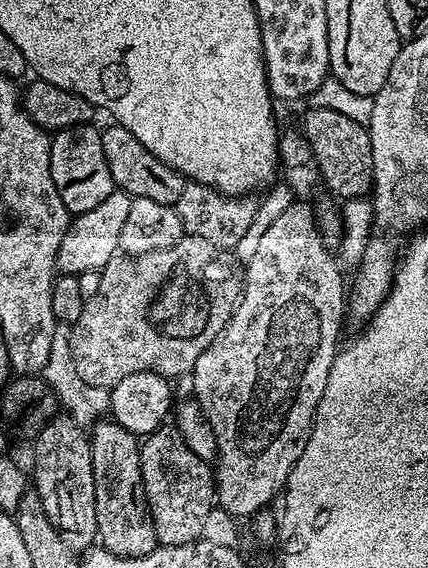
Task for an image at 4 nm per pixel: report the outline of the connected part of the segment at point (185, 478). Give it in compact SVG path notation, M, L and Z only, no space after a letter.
M163 425L145 436L138 452L146 506L150 508L150 523L159 544L171 547L197 543L210 519L210 506L213 508L216 503L215 468L188 449L184 437L173 425Z

